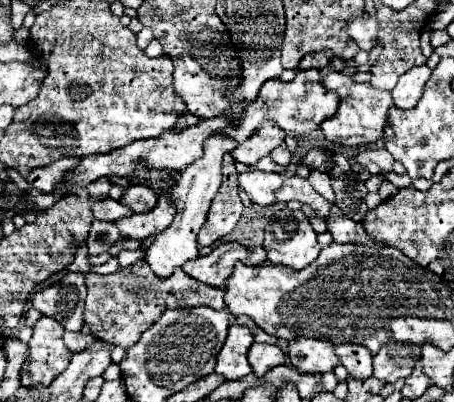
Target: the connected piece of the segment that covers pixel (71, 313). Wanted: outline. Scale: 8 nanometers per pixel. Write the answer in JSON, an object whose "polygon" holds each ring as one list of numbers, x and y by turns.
{"polygon":[[67,273,61,283,51,285,31,299,31,305,47,317,59,321,67,331,81,331,83,327,83,273]]}

